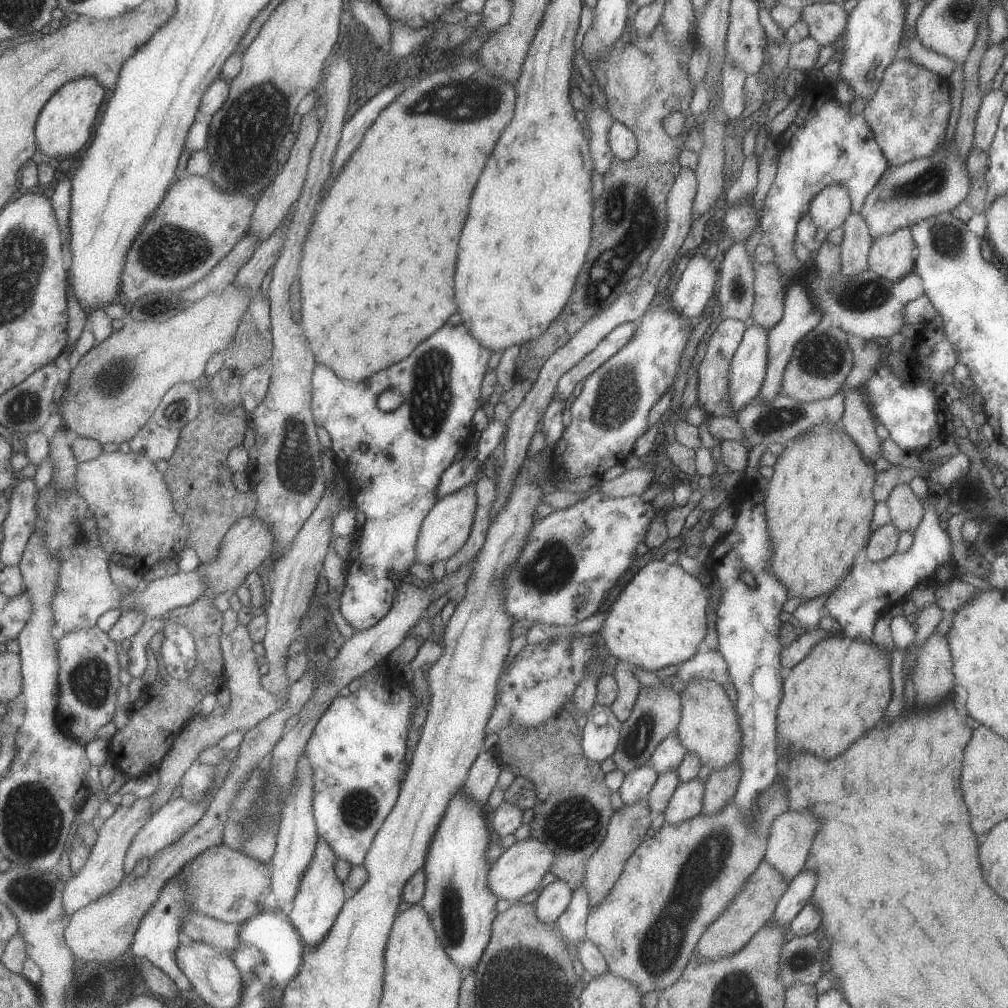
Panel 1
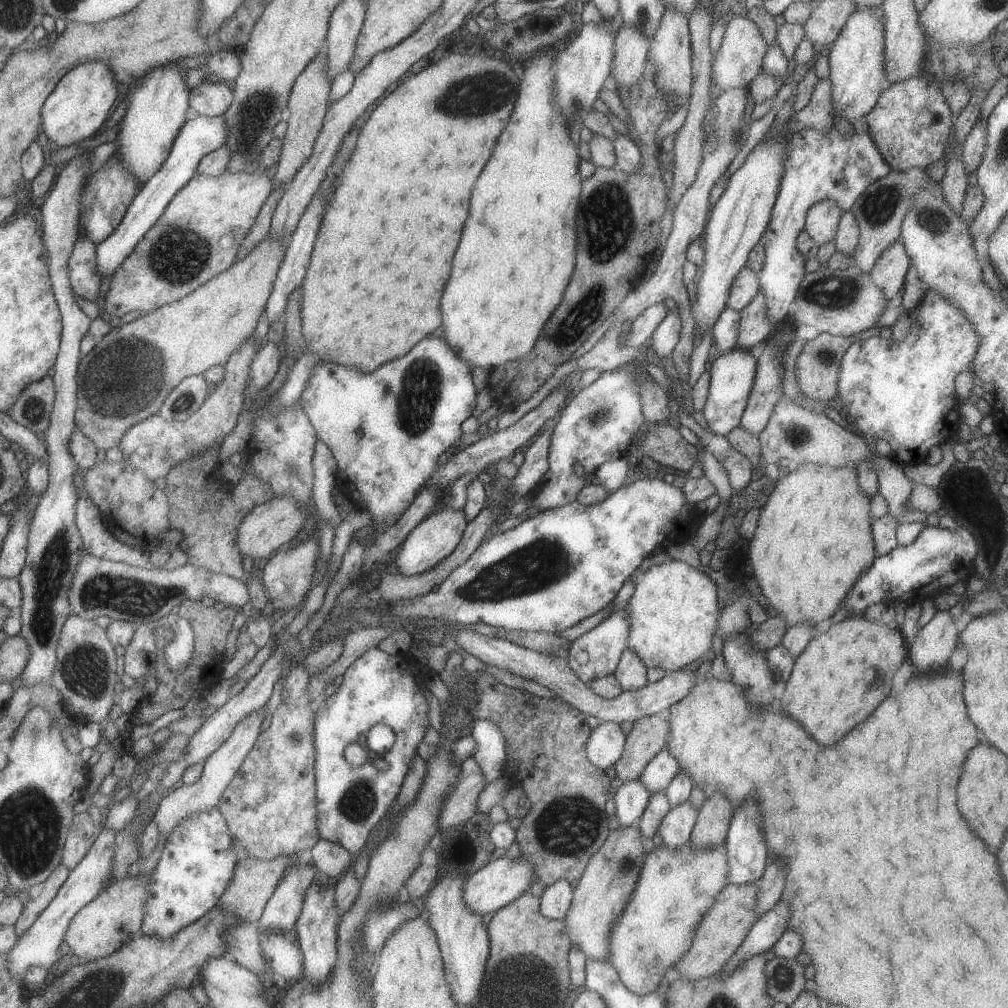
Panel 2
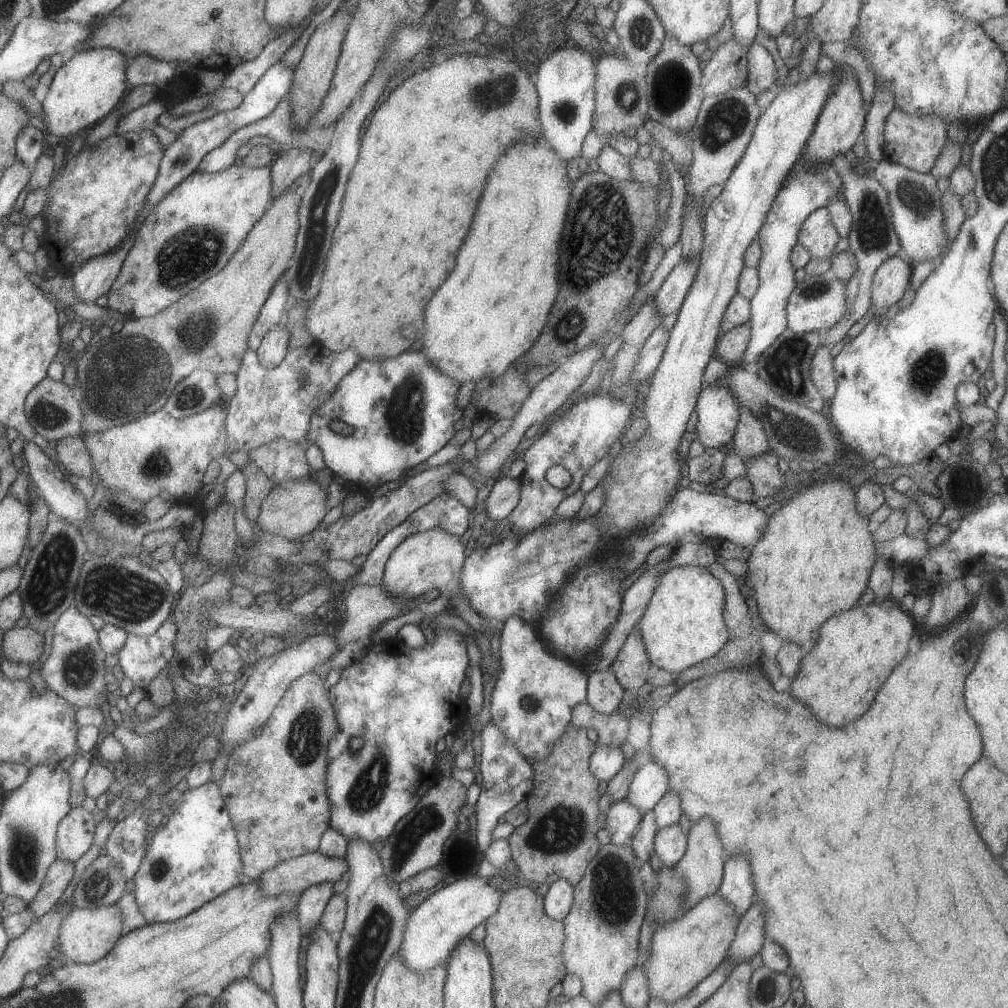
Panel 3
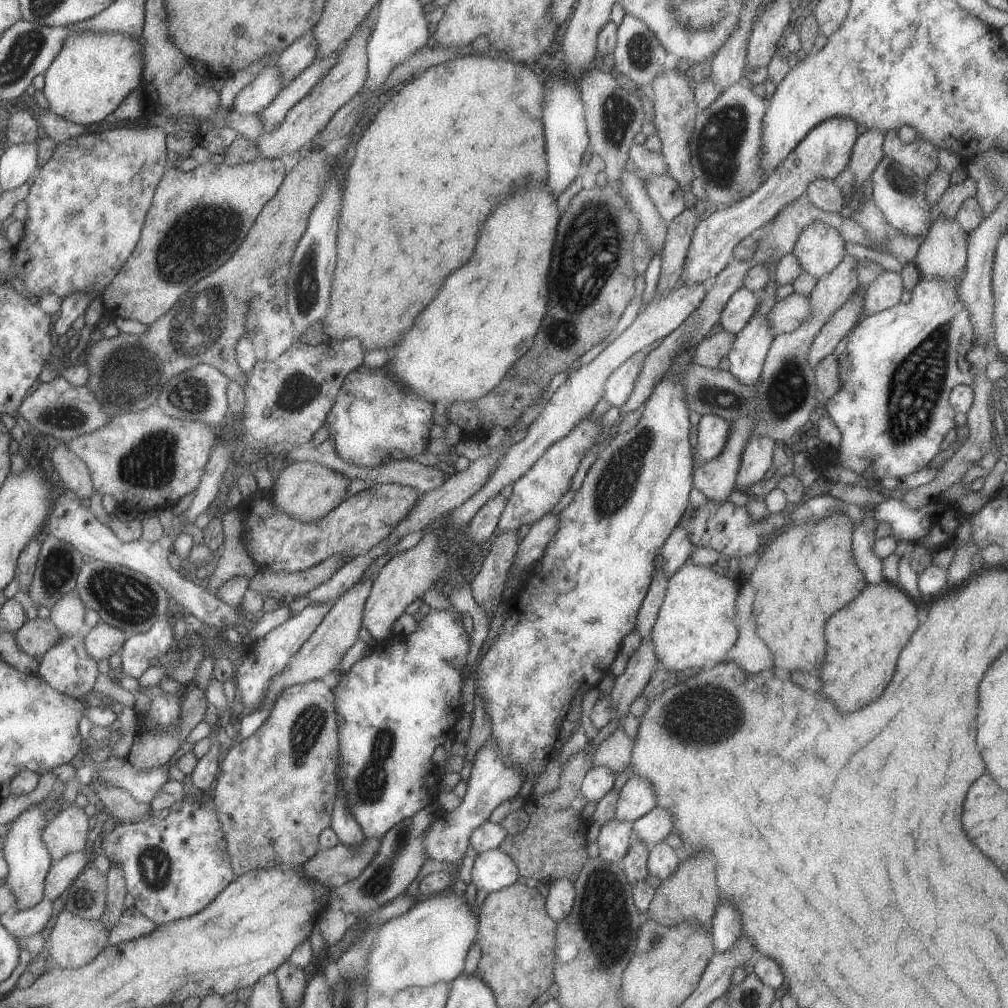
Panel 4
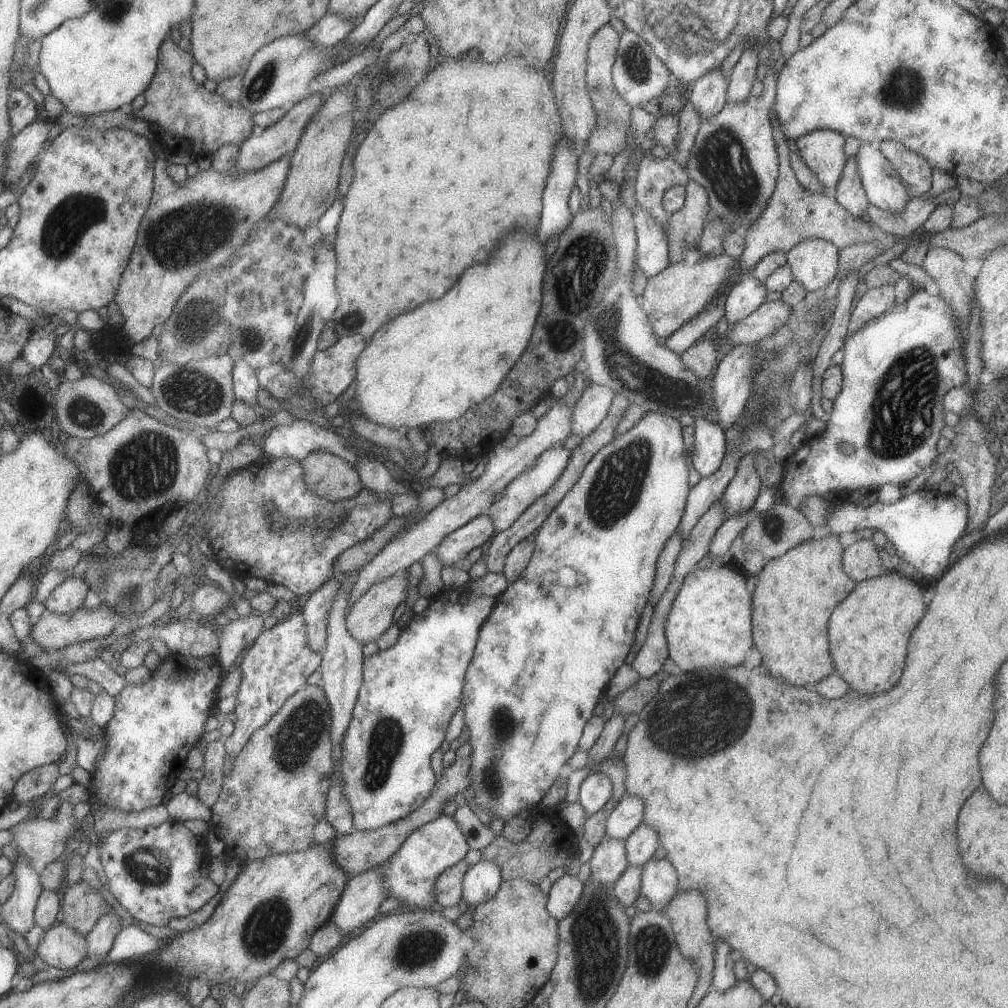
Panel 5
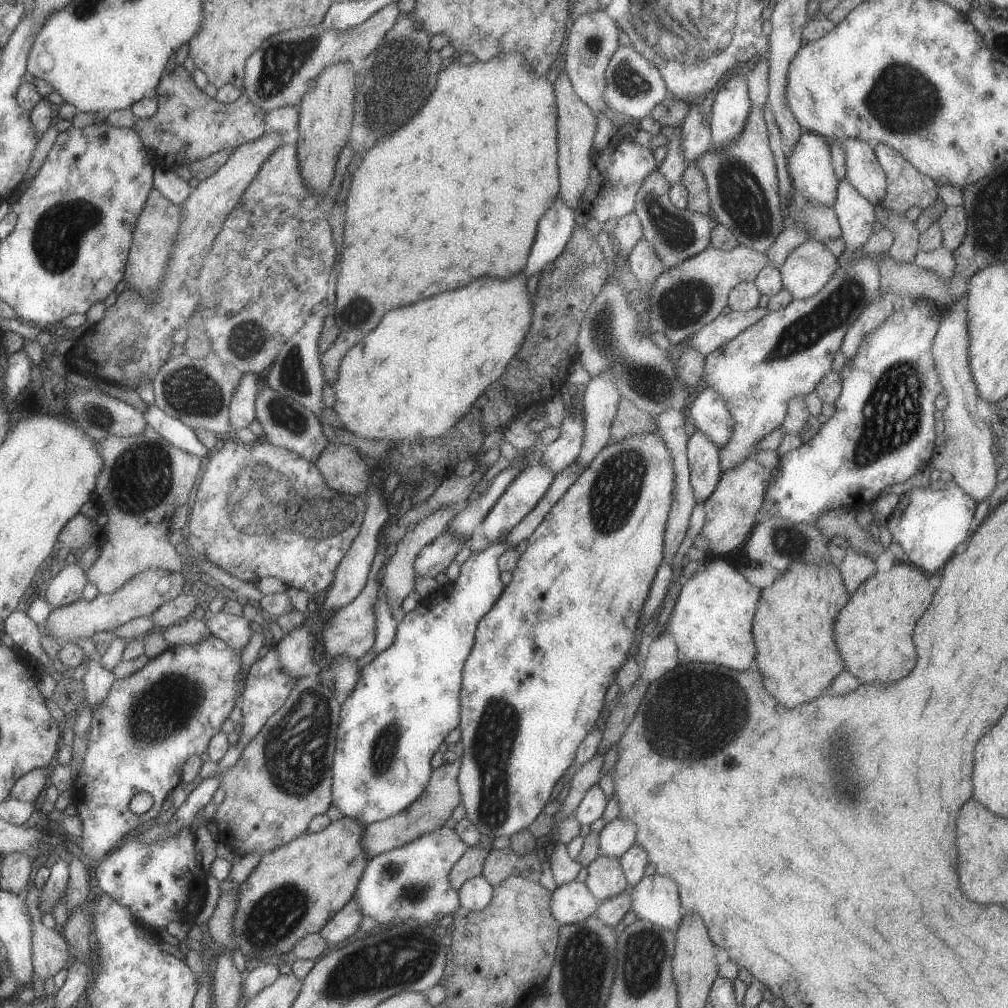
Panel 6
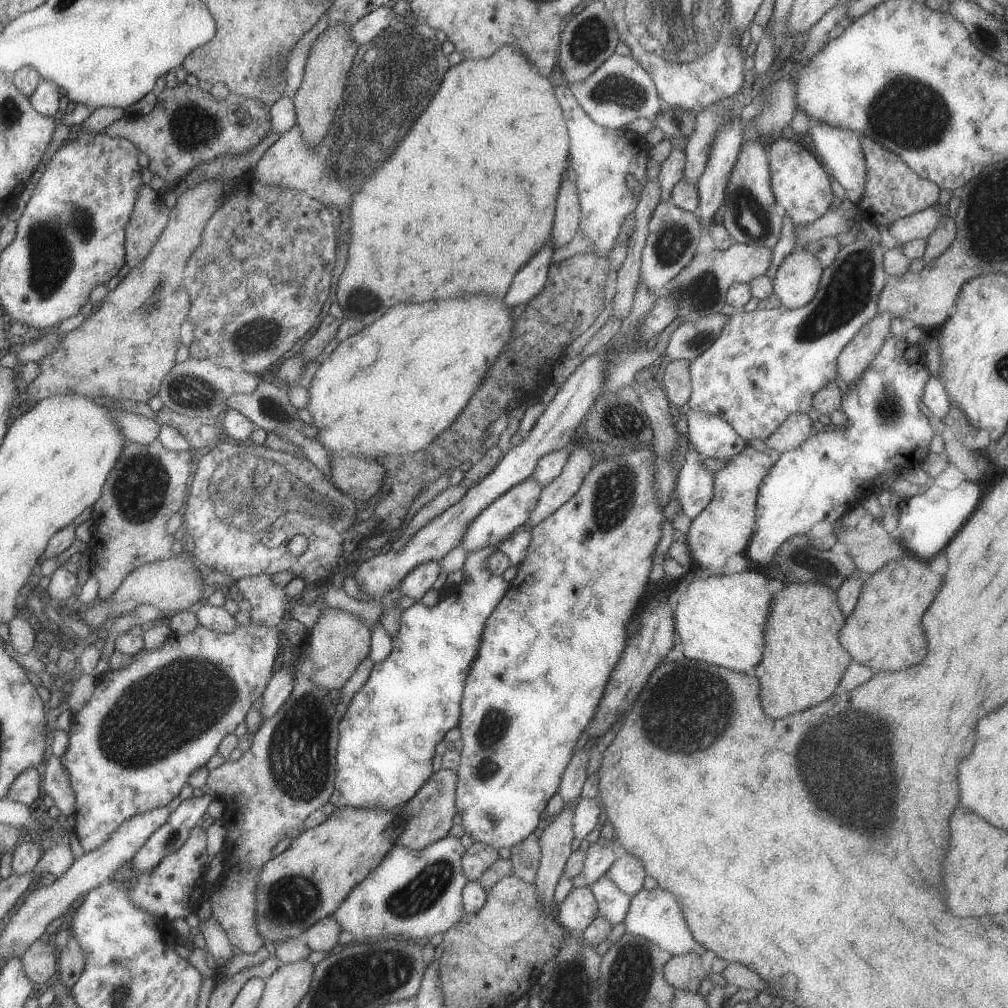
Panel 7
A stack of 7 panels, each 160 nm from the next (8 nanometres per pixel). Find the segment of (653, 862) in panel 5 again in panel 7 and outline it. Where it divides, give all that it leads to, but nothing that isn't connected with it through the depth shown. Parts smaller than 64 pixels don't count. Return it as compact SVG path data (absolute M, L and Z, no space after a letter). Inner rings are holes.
M662 888L643 889L634 898L631 898L631 904L623 923L626 928L626 934L642 936L650 940L650 942L654 942L656 946L660 946L662 950L670 952L672 956L690 952L696 952L698 956L702 956L706 952L706 949L694 939L680 904L674 898L674 894L664 891Z

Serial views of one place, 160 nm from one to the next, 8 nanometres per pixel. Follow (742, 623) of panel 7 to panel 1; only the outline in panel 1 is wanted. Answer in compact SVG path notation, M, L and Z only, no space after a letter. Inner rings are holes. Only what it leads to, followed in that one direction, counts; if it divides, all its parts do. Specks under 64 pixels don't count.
M649 562L630 580L608 611L599 631L620 662L645 671L680 666L696 656L708 634L709 595L703 581L677 564Z

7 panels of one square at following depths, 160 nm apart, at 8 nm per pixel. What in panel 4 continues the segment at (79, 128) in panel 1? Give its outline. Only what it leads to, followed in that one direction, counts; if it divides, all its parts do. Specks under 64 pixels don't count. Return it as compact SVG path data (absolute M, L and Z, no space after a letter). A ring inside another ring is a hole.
M81 32L73 33L67 37L62 50L44 74L43 92L49 109L63 119L85 127L108 118L132 91L143 86L145 68L143 46L144 40L142 38L135 39L122 33Z

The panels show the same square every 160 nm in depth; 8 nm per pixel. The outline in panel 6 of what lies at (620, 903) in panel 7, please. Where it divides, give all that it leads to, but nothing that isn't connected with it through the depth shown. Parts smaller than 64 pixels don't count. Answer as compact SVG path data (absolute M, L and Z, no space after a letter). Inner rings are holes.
M597 856L596 860L587 867L589 875L585 882L586 886L601 902L614 899L629 888L619 858Z

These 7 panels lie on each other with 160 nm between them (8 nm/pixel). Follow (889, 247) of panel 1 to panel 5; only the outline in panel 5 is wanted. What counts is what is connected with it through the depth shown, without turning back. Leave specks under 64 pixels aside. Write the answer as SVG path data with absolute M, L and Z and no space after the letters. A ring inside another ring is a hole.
M894 285L862 289L856 299L850 324L848 324L848 335L856 334L860 328L864 328L878 316L882 316L892 306L895 306Z

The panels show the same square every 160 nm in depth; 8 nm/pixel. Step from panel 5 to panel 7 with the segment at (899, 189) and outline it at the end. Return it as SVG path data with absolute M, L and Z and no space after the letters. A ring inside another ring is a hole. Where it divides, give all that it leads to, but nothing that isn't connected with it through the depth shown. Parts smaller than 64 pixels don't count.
M811 120L810 132L815 150L819 154L817 158L824 164L827 173L844 188L846 197L858 205L864 194L864 186L866 186L866 160L860 146L862 135L850 128L839 128L834 124L826 124L822 120Z

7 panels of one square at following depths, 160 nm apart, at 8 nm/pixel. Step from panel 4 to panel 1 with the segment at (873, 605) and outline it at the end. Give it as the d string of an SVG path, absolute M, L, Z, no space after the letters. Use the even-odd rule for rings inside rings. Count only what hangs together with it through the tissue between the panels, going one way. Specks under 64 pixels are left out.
M844 632L828 633L828 638L822 638L794 668L784 673L783 698L777 711L778 752L780 758L788 758L789 753L798 748L812 752L820 758L834 758L846 752L846 748L864 736L870 728L874 728L882 720L882 710L892 699L891 661L880 650L877 644L859 642L846 636Z

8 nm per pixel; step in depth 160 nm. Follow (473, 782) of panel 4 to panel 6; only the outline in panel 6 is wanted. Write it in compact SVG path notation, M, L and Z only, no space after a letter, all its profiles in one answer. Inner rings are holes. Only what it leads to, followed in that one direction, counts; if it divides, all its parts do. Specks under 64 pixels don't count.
M444 826L436 828L428 834L422 834L416 840L412 840L410 844L404 844L401 848L384 852L369 859L368 866L353 897L354 900L358 900L358 908L360 908L362 916L373 918L376 925L413 920L419 924L429 924L436 927L444 916L456 914L461 906L459 890L450 883L450 872L468 848L455 830L450 830L450 828Z

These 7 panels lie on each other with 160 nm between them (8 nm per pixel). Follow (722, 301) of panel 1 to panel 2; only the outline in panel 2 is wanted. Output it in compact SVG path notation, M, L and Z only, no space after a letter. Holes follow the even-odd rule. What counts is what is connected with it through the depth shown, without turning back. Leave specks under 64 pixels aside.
M744 266L730 285L726 307L740 312L760 291L759 274L750 267Z

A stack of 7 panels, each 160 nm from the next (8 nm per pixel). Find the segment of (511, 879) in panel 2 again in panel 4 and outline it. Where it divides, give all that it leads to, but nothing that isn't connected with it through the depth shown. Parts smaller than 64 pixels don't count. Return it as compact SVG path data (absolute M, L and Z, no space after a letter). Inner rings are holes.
M454 892L435 894L416 904L402 916L391 918L379 928L379 937L370 951L366 977L370 993L393 994L408 987L429 987L437 982L450 984L464 970L464 960L479 929L478 915L463 896Z

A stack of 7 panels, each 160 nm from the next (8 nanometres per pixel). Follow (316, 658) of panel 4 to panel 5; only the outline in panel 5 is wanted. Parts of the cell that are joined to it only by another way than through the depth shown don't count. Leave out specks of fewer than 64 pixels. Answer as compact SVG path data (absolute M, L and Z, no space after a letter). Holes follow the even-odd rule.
M556 402L552 408L538 420L538 427L530 436L519 438L518 444L514 448L505 448L502 445L494 446L488 454L490 462L486 470L474 482L466 484L460 488L460 492L452 498L444 499L439 506L436 506L430 513L422 518L422 522L414 524L412 528L406 528L397 536L394 536L383 550L368 562L366 566L352 574L354 586L348 596L348 612L354 606L354 602L368 591L370 586L382 583L382 580L390 578L401 571L408 571L412 564L419 562L426 554L433 553L434 548L454 530L465 526L468 522L475 520L482 515L484 508L490 507L494 503L496 494L504 493L506 486L516 479L516 476L524 468L532 468L536 460L549 449L559 446L566 438L572 435L572 410L574 405Z

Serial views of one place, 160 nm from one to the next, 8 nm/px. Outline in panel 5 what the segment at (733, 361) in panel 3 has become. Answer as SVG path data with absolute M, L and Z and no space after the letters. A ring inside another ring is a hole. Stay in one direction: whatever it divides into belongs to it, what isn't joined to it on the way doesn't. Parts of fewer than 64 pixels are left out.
M712 340L698 341L697 344L690 346L680 355L684 366L690 372L694 372L700 380L708 378L712 374L714 366L717 366L718 352L716 350L716 343L717 341Z

